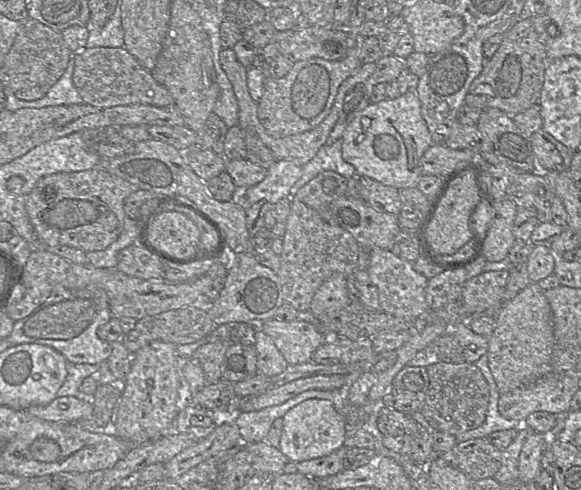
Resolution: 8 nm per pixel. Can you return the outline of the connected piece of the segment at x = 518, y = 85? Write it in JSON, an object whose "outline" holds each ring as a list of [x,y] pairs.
{"outline":[[[531,19],[519,20],[503,34],[503,41],[490,59],[485,59],[481,73],[473,80],[465,103],[476,109],[498,108],[516,115],[539,103],[548,54]]]}

